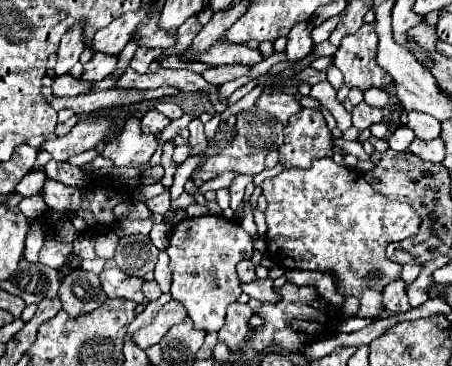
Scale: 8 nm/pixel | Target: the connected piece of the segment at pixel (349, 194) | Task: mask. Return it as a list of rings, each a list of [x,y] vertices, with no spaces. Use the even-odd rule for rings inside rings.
[[[323,157],[313,161],[311,169],[285,169],[277,177],[265,179],[263,195],[267,197],[267,253],[275,265],[285,269],[327,269],[331,267],[339,279],[339,293],[343,297],[355,295],[361,305],[357,317],[379,317],[381,313],[381,291],[387,283],[399,277],[401,265],[393,263],[385,255],[385,247],[393,241],[403,241],[417,235],[421,219],[409,203],[389,201],[385,195],[373,191],[359,169],[347,169],[337,165],[333,159]]]

